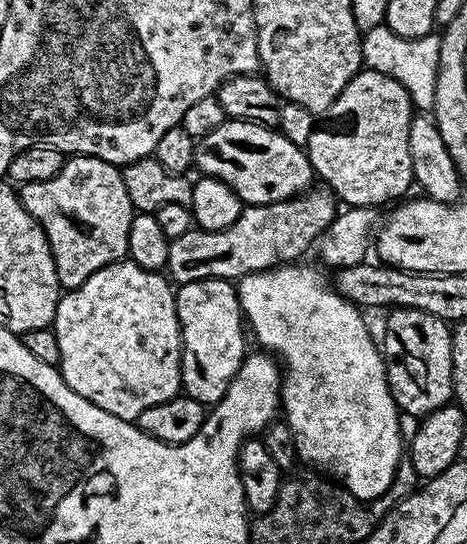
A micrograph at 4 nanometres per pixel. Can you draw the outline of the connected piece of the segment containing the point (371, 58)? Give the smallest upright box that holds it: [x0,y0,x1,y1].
[360,24,440,110]

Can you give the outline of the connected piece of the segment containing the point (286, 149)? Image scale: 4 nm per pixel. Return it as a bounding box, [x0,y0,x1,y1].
[194,119,314,206]

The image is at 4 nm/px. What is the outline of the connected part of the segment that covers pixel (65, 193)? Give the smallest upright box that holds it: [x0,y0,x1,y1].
[19,156,134,289]

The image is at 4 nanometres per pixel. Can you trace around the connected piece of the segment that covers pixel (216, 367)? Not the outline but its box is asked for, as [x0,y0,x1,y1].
[175,280,246,406]

